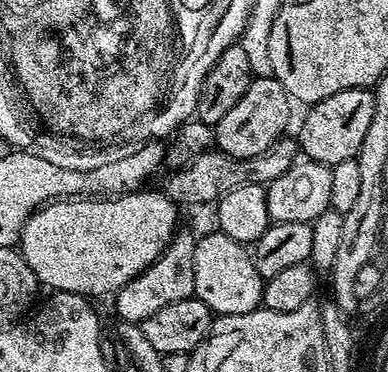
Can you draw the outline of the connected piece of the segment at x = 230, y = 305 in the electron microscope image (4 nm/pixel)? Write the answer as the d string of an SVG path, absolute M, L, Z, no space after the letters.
M218 229L196 238L193 249L194 298L200 299L216 316L254 315L260 310L265 280L261 273L257 273L254 258L243 251L246 251L244 244L233 241L233 237Z

